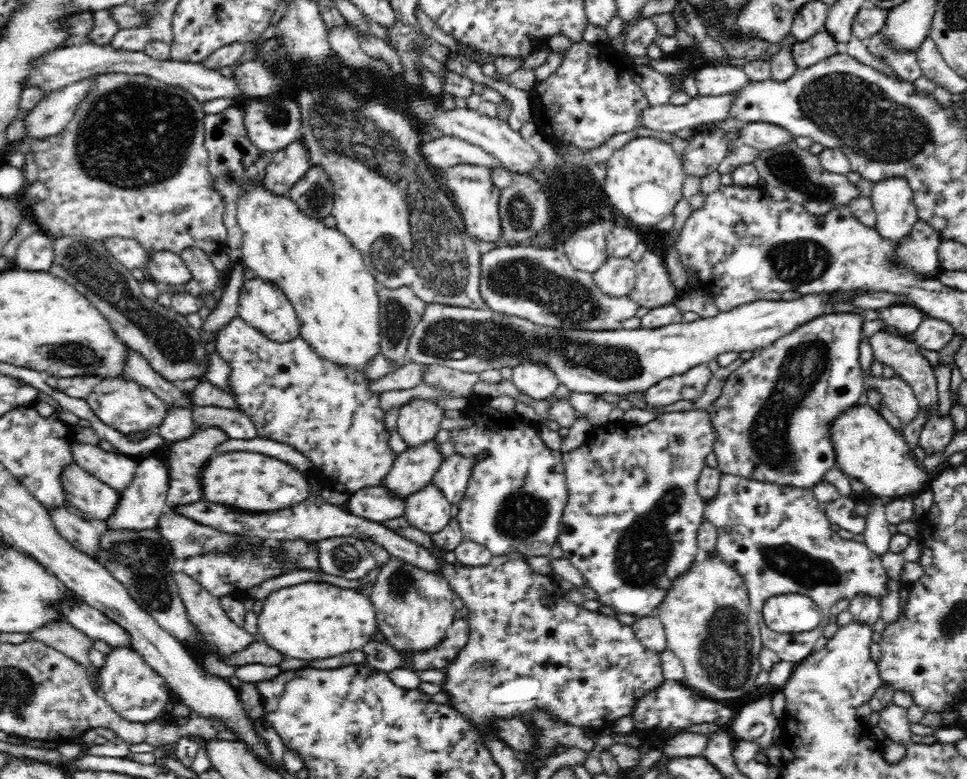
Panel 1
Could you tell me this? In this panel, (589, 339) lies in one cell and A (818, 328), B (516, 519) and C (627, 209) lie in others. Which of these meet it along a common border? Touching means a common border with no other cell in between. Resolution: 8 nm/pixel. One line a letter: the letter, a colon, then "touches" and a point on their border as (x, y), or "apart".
A: touches (795, 329)
B: touches (452, 367)
C: apart

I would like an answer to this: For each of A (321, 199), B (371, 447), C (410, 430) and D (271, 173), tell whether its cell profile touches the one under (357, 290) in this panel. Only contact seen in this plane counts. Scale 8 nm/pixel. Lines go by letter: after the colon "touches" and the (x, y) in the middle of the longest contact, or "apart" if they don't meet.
A: touches (300, 210)
B: touches (327, 360)
C: apart
D: touches (272, 193)

